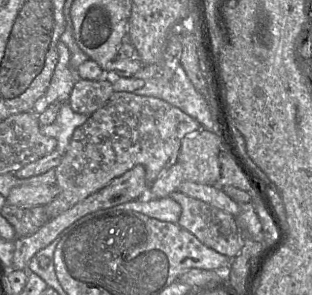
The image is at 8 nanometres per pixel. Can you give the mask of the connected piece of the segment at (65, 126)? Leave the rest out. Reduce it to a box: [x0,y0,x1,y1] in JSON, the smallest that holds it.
[39,102,90,155]

